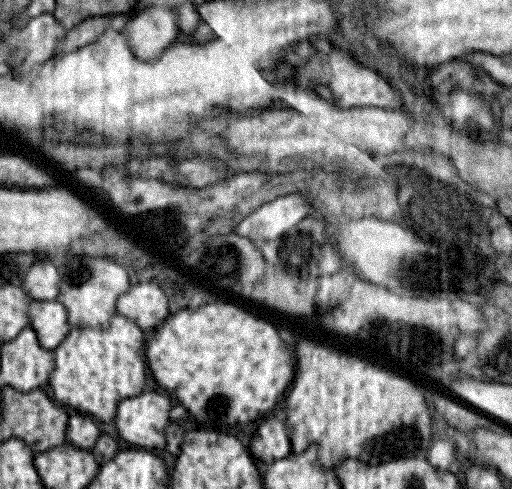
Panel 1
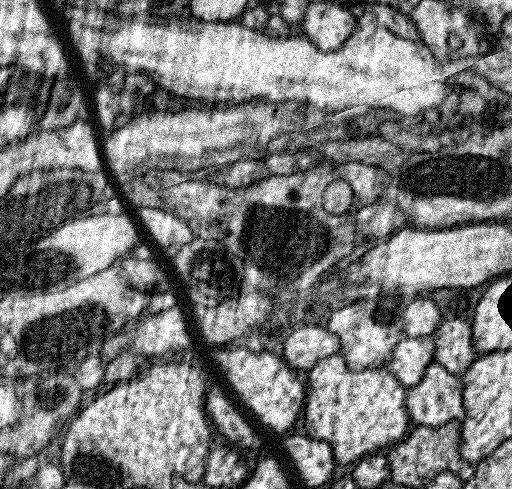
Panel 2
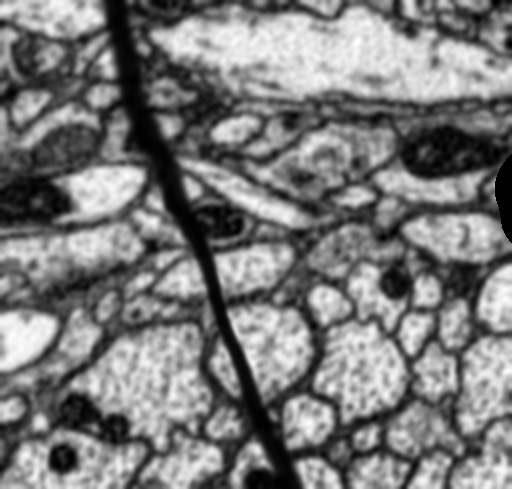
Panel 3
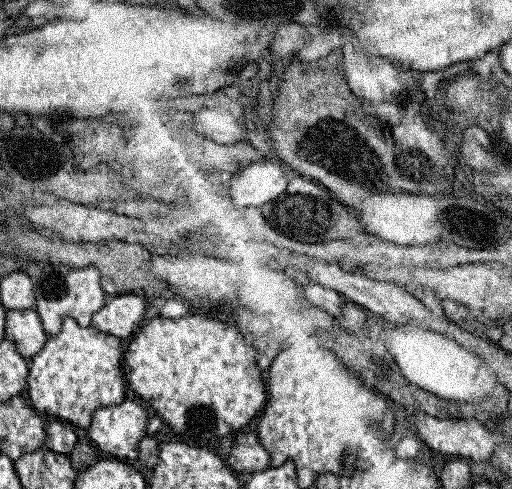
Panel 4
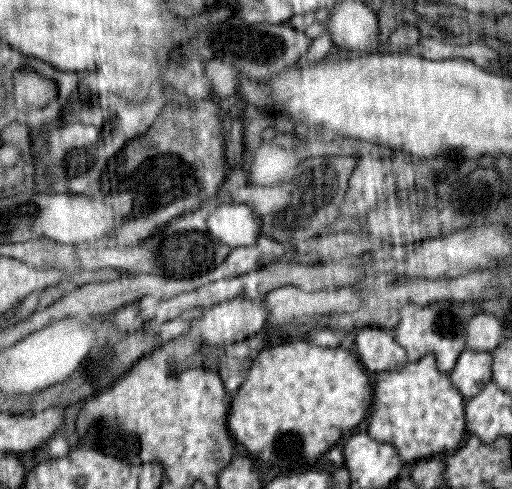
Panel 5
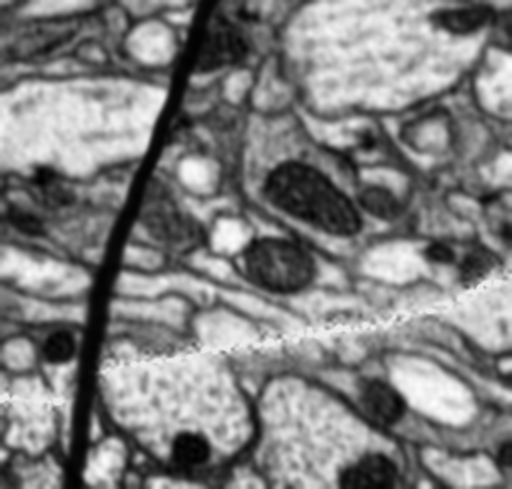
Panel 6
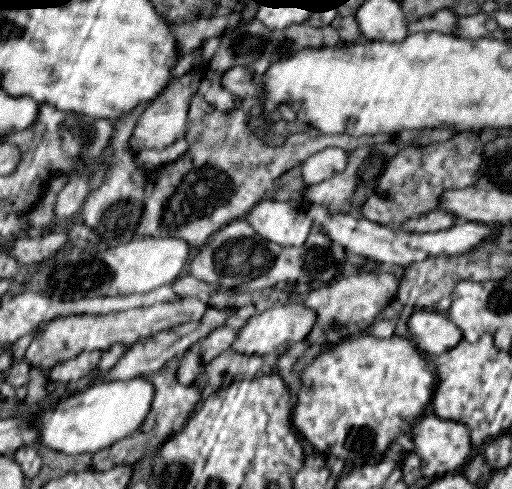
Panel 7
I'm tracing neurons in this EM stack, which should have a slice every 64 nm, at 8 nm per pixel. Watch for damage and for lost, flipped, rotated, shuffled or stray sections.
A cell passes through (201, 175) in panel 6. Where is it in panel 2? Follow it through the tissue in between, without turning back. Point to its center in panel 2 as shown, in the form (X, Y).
(246, 174)

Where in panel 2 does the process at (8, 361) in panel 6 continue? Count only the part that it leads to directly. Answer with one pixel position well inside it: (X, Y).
(420, 317)

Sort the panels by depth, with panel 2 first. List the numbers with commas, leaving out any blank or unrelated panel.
2, 1, 3, 7, 4, 5, 6

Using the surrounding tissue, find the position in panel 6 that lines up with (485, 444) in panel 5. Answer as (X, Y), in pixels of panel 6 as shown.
(37, 460)

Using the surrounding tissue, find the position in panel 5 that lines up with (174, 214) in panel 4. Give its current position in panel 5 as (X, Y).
(331, 245)

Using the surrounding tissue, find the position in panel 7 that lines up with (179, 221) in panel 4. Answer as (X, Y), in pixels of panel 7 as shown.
(374, 241)

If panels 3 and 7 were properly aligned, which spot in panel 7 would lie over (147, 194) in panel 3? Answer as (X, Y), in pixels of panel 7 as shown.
(198, 261)

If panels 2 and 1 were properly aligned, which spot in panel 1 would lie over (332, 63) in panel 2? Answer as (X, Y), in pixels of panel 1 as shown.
(143, 76)

